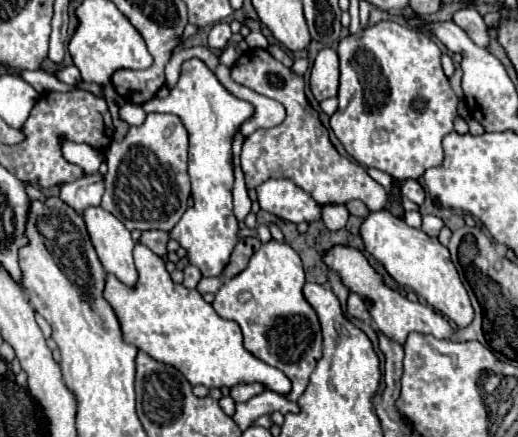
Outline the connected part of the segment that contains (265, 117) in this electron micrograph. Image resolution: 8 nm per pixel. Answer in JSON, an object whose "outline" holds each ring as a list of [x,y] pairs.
{"outline":[[[219,64],[215,75],[231,94],[237,98],[248,100],[255,108],[253,118],[241,126],[240,132],[244,138],[250,136],[258,128],[272,128],[284,121],[286,111],[280,102],[276,102],[272,98],[266,98],[266,96],[262,96],[262,94],[258,94],[258,92],[234,82],[230,72],[230,68]]]}

